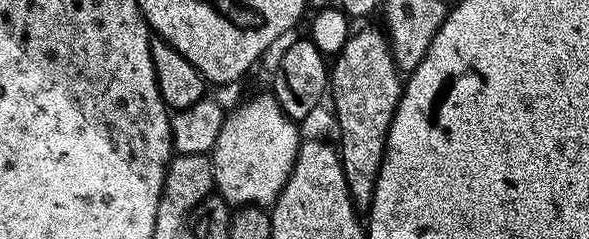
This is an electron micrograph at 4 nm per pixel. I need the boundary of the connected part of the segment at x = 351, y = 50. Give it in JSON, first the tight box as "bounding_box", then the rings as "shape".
{"bounding_box":[328,26,403,213],"shape":[[[380,26],[365,27],[362,31],[354,30],[335,55],[331,63],[328,90],[333,95],[333,111],[337,114],[337,131],[341,134],[339,154],[343,175],[346,178],[347,189],[354,209],[358,213],[368,212],[375,197],[375,185],[379,181],[379,169],[383,165],[383,153],[387,145],[387,133],[391,129],[391,121],[395,117],[395,109],[401,100],[403,79],[396,65],[393,64],[393,54],[389,48],[389,36]]]}

